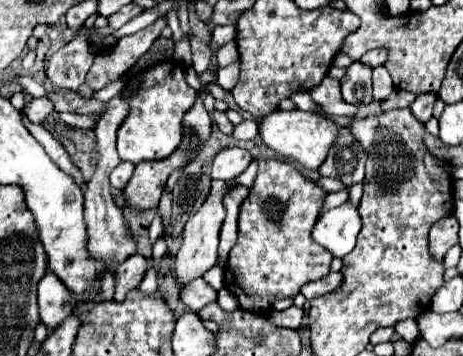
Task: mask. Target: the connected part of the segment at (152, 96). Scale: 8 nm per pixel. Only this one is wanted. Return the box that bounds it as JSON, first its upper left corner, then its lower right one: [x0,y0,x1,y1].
[118,59,196,163]

